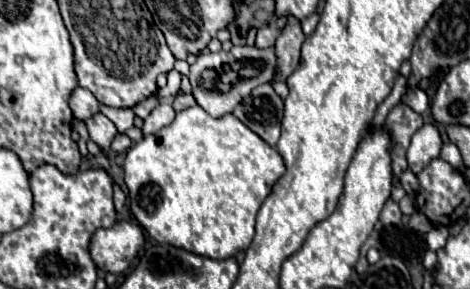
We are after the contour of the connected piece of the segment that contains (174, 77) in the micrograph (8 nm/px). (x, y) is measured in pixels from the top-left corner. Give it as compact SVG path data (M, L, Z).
M171 70L167 74L167 85L163 89L158 89L157 91L157 97L158 99L161 99L165 96L175 96L177 95L177 92L179 92L179 86L181 86L181 74L177 72L177 70Z

